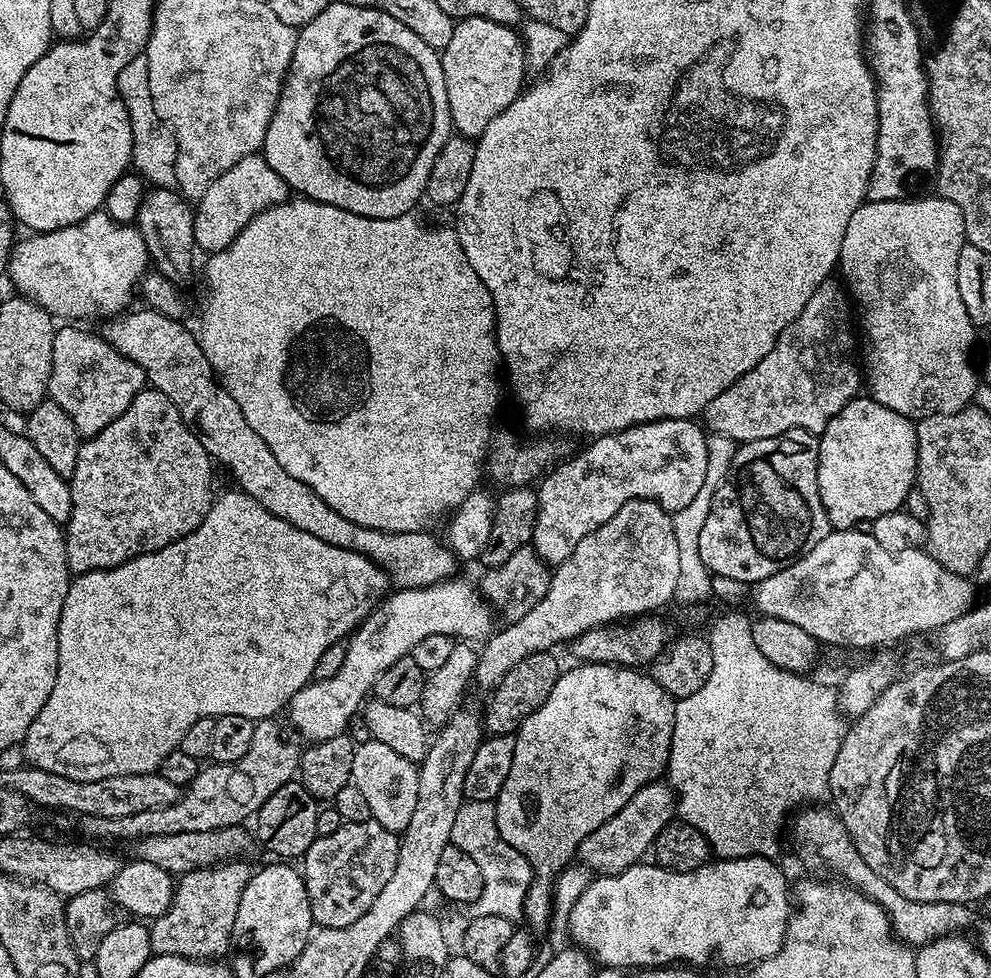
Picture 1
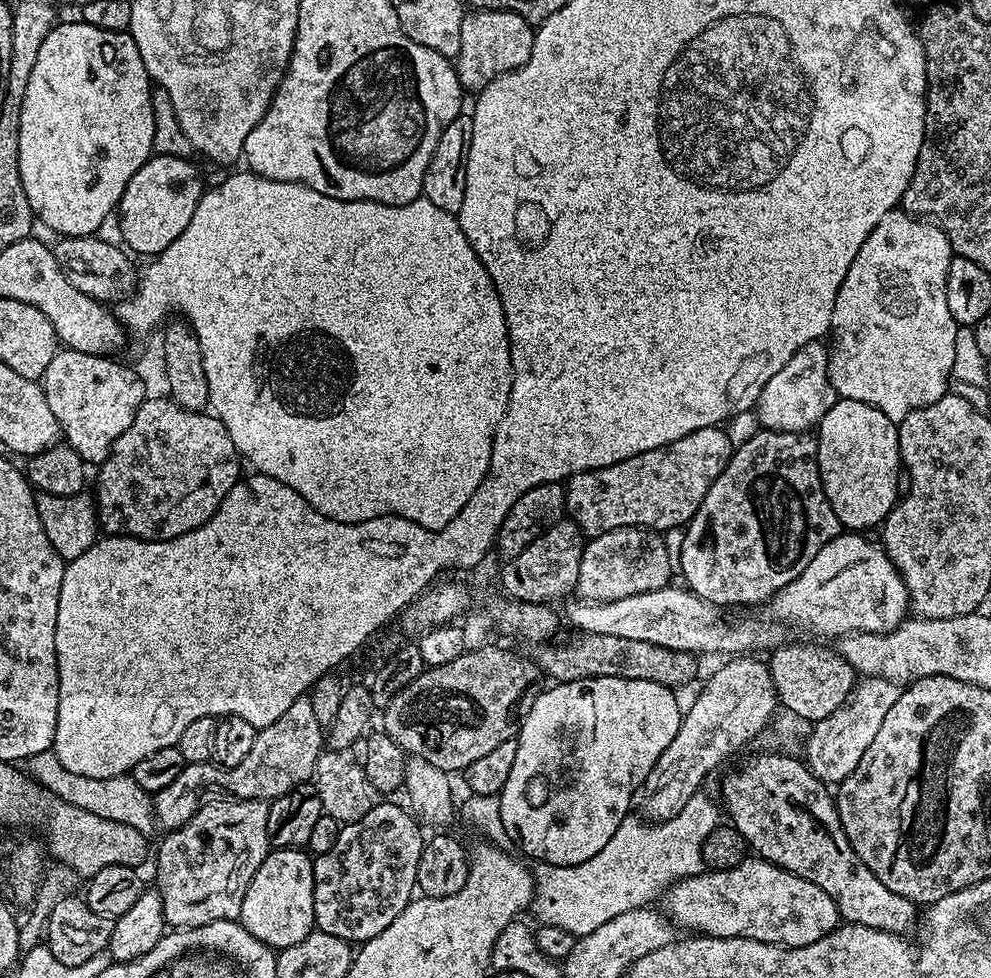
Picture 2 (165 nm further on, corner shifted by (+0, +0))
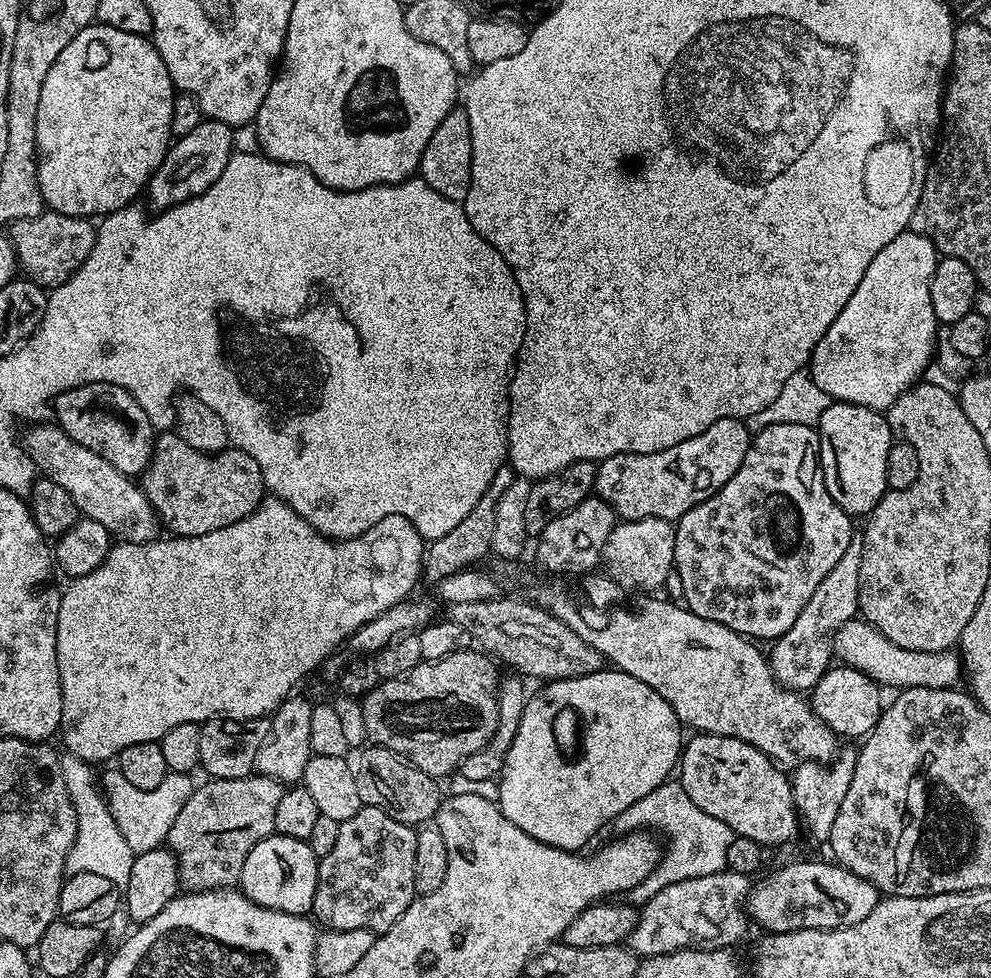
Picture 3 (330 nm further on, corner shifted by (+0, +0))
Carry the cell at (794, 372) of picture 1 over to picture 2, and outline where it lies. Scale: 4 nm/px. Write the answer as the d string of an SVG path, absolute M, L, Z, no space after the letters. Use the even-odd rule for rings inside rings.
M816 341L800 347L794 357L766 382L754 407L757 423L763 429L807 433L817 427L830 406L836 404L838 397L829 378L829 351L822 345L821 341Z

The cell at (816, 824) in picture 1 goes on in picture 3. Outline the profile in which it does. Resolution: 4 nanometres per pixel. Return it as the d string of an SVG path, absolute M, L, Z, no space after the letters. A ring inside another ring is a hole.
M707 734L693 735L693 740L683 745L680 762L678 765L678 781L682 785L686 793L689 794L690 799L694 802L694 805L699 809L704 810L708 814L712 814L719 821L724 822L730 830L737 836L745 836L746 838L752 838L754 842L769 846L769 844L788 844L796 836L796 831L801 831L802 825L800 823L799 816L796 815L796 807L794 806L794 798L792 797L792 782L791 779L779 768L777 761L773 757L769 756L767 752L758 750L754 746L750 746L746 742L742 742L738 738L733 736L710 736Z

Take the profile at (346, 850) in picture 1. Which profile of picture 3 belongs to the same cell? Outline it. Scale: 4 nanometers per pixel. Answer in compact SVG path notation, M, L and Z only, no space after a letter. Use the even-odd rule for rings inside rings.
M363 806L348 821L340 822L338 842L330 854L319 857L318 886L314 894L311 915L321 925L338 932L350 930L370 930L379 934L390 930L402 914L416 899L418 893L414 886L414 846L417 829L411 824L403 824L380 808Z

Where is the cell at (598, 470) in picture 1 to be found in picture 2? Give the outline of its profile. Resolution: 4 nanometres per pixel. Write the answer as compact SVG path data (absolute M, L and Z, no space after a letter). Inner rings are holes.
M723 427L703 428L665 448L646 450L634 458L614 462L614 466L574 474L568 477L564 490L567 519L573 520L588 538L619 528L646 528L661 534L670 528L684 528L733 451Z

